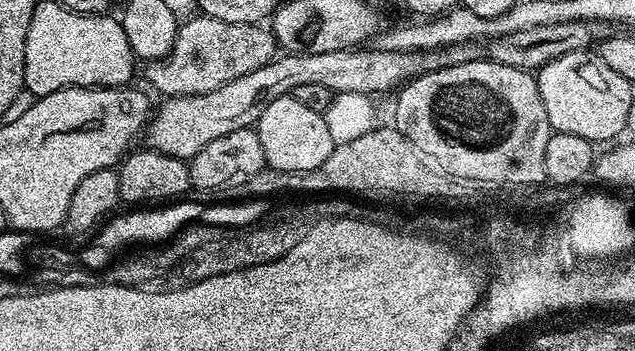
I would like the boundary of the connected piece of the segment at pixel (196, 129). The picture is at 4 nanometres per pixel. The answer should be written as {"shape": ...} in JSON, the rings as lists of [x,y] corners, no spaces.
{"shape":[[[469,41],[446,46],[443,49],[424,50],[422,53],[412,51],[379,51],[372,48],[352,48],[338,50],[337,52],[283,52],[271,59],[261,68],[249,72],[245,76],[237,76],[237,80],[229,80],[229,84],[221,84],[221,88],[213,88],[213,92],[204,94],[182,94],[176,98],[167,98],[158,103],[157,109],[152,113],[146,127],[146,145],[150,149],[168,154],[174,158],[190,160],[195,154],[201,152],[207,144],[227,136],[239,129],[254,127],[259,121],[261,112],[273,104],[273,100],[294,95],[296,88],[301,84],[325,84],[336,95],[341,93],[361,93],[370,96],[383,94],[386,90],[394,91],[411,81],[412,78],[428,71],[449,68],[466,62],[478,62],[484,57],[483,50],[478,41]]]}

